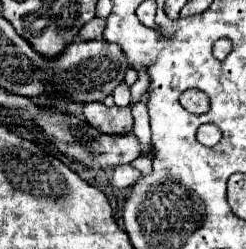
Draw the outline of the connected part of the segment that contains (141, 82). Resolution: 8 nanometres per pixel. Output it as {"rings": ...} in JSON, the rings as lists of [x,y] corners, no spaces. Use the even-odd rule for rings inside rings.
{"rings":[[[140,71],[140,73],[138,73],[138,81],[130,87],[130,91],[132,91],[132,101],[130,101],[130,107],[134,107],[134,105],[140,101],[140,97],[148,91],[148,75],[146,75],[144,71]]]}

